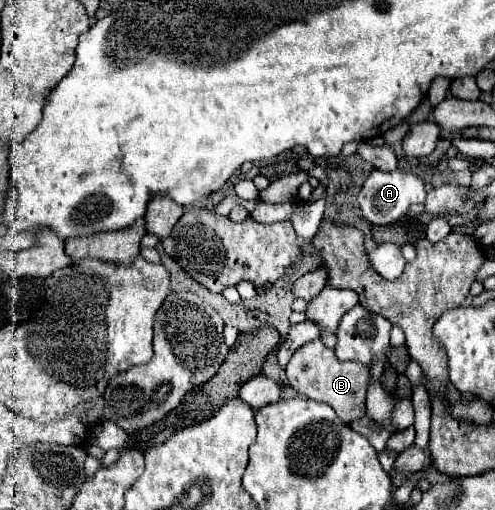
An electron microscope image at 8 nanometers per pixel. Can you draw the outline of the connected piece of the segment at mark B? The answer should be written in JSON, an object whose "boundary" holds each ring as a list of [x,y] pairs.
{"boundary":[[[315,338],[303,344],[299,350],[295,350],[285,372],[287,372],[289,386],[293,386],[305,398],[329,404],[341,422],[349,424],[351,420],[365,416],[365,392],[369,382],[369,368],[363,366],[361,362],[337,360],[333,350],[327,348],[321,342],[321,338]]]}

